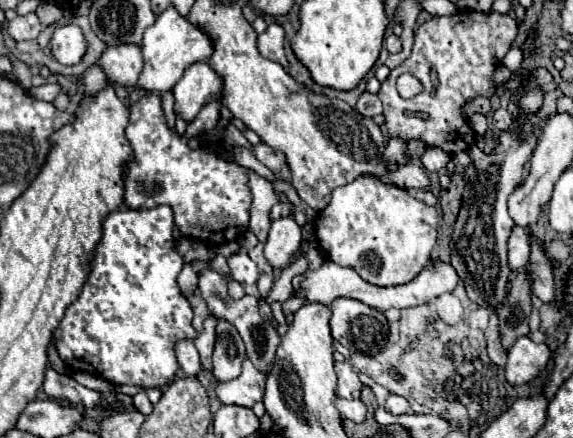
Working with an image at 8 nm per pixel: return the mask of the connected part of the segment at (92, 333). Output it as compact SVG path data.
M169 206L153 210L119 208L107 216L103 236L95 248L91 276L79 298L67 308L67 326L55 330L57 350L67 366L119 384L143 388L165 388L175 378L179 364L173 348L183 338L195 338L197 332L191 326L193 310L177 286L183 258L175 250L173 228L173 212Z

